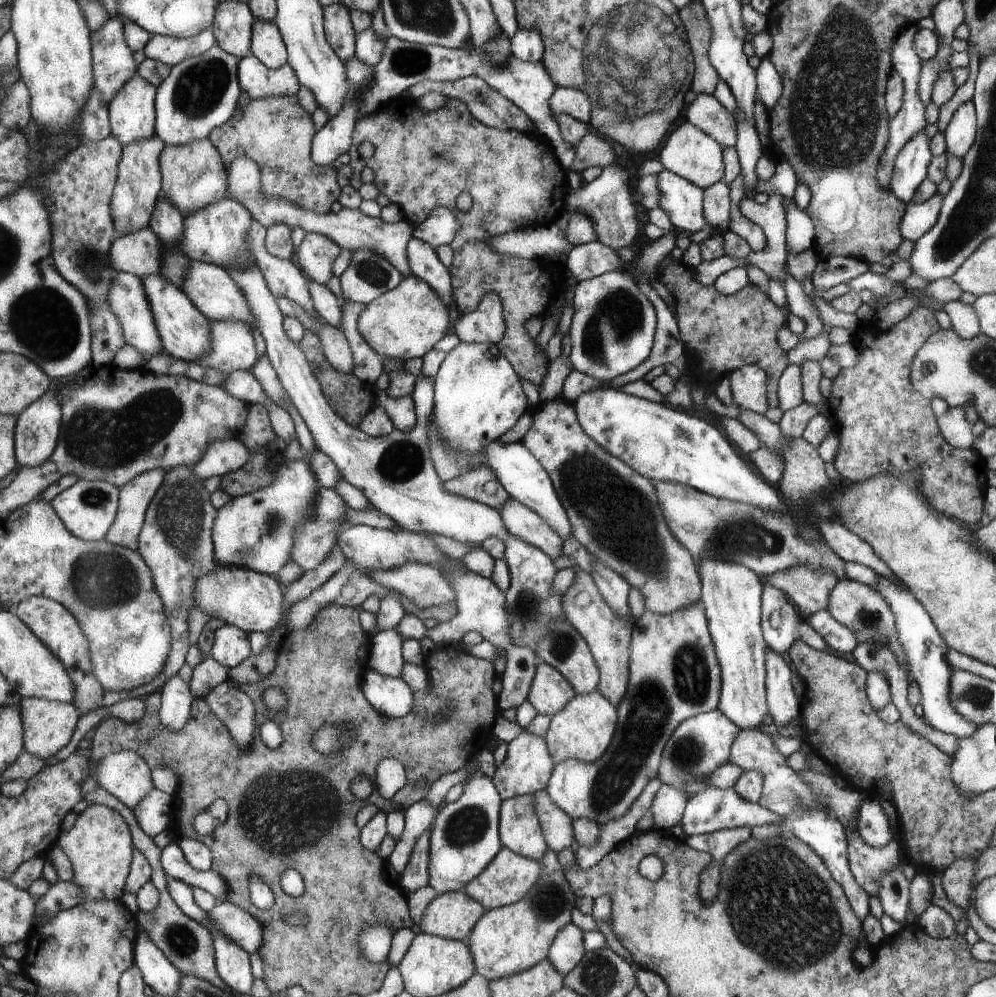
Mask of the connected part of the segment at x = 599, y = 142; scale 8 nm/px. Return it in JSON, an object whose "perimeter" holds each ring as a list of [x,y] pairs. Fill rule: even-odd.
{"perimeter":[[[593,133],[586,136],[575,146],[576,156],[568,172],[581,173],[590,167],[605,167],[614,161],[614,151],[610,142],[598,138]]]}

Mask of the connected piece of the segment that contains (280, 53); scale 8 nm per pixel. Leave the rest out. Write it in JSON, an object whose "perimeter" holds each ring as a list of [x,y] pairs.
{"perimeter":[[[256,19],[250,54],[271,69],[283,67],[288,62],[286,42],[274,22]]]}

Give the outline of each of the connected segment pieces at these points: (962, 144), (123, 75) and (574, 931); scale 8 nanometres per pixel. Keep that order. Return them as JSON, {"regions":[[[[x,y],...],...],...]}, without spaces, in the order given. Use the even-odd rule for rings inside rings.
{"regions":[[[[970,100],[960,105],[946,127],[946,154],[962,159],[974,142],[977,133],[977,114]]],[[[120,17],[110,19],[103,27],[93,32],[93,56],[95,57],[95,80],[102,93],[103,100],[110,107],[117,95],[125,88],[137,73],[137,64],[133,58],[132,48],[125,34],[126,20]]],[[[573,923],[565,926],[555,937],[547,960],[562,976],[567,976],[584,957],[583,931]]]]}

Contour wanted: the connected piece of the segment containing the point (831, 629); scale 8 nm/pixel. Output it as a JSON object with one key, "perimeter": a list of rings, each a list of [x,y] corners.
{"perimeter":[[[824,609],[809,616],[808,624],[822,636],[829,650],[842,656],[849,656],[859,644],[855,633],[840,624],[828,610]]]}

